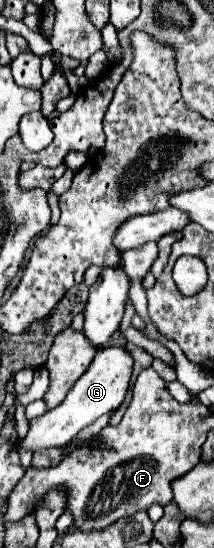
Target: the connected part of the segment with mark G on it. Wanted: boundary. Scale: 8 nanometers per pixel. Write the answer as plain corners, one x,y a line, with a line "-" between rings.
125,346
99,348
95,358
93,358
93,362
91,362
91,366
75,382
75,386
69,390
69,394
63,400
63,404
59,404
51,412
45,412
43,416
39,416
39,418
29,422
29,434
23,440
23,446
31,448
31,450
65,446
73,436
79,434
79,430
83,430
85,426
93,424
99,416
117,410
123,404
125,394
129,390
131,372
133,372
133,358
125,350

